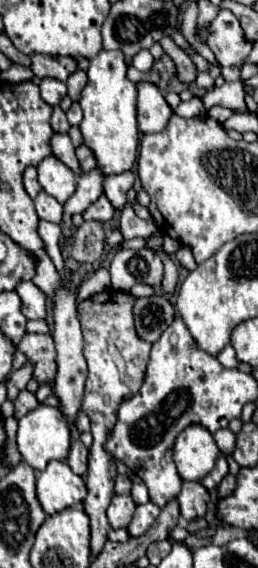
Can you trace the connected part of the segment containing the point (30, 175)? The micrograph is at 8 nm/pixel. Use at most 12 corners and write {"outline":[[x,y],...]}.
{"outline":[[27,167],[23,183],[31,199],[37,197],[41,185],[37,181],[37,169]]}

